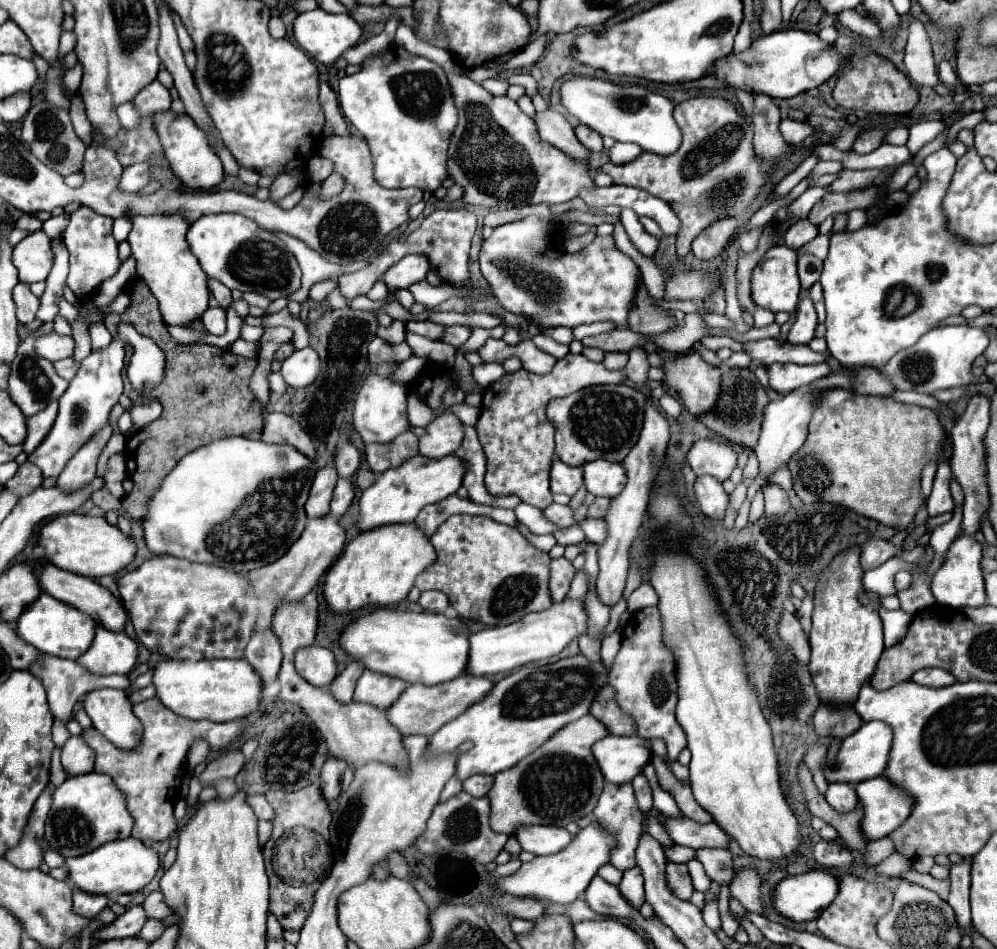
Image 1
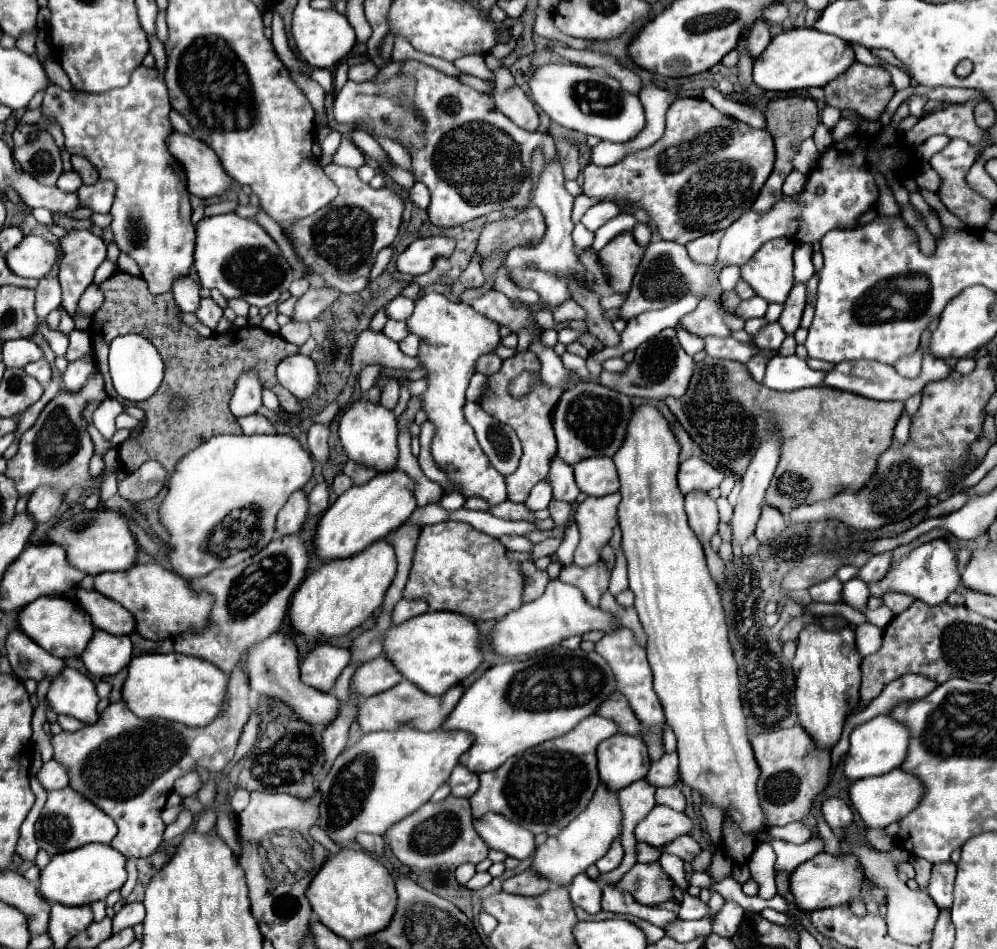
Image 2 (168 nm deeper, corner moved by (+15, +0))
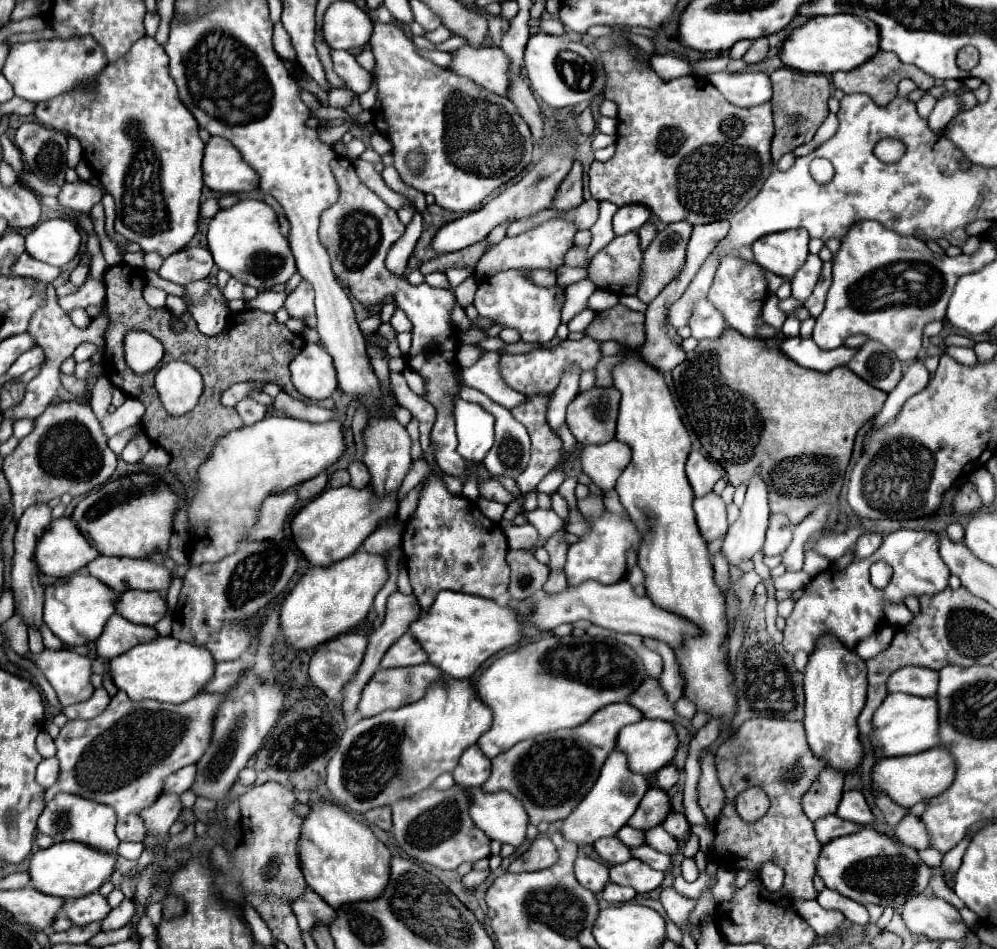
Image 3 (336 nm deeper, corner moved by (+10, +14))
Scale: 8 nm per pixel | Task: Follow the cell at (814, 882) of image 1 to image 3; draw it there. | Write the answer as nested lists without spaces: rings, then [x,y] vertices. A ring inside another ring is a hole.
[[[863,828],[861,832],[835,838],[829,844],[821,846],[821,854],[815,868],[817,876],[823,878],[827,888],[861,904],[873,902],[883,908],[901,908],[909,896],[925,892],[931,876],[931,868],[927,868],[917,858],[915,848],[893,844],[887,836],[881,836],[881,832],[873,828]]]

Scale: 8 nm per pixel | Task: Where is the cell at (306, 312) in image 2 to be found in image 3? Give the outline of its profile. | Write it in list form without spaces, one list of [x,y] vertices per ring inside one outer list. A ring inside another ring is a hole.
[[[303,280],[287,298],[285,308],[289,310],[291,318],[299,318],[303,320],[309,328],[315,326],[317,318],[315,318],[315,306],[313,306],[313,286]]]

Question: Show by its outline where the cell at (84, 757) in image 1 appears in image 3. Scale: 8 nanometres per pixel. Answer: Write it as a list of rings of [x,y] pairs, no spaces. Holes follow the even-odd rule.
[[[45,758],[41,760],[41,764],[37,766],[37,782],[43,788],[51,788],[59,778],[59,760],[53,758]]]

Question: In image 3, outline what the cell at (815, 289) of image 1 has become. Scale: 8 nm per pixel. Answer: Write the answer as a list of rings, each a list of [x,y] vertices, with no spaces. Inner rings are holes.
[[[825,262],[825,264],[823,264],[823,270],[821,270],[821,278],[819,278],[813,294],[811,294],[811,296],[805,300],[805,304],[803,304],[813,318],[817,318],[817,316],[823,312],[825,294],[827,294],[827,290],[829,290],[829,284],[831,284],[831,262]]]

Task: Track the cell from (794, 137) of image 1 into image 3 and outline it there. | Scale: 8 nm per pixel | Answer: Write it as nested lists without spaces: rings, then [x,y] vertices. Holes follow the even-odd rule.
[[[717,72],[709,76],[709,82],[725,96],[727,102],[737,104],[741,108],[759,106],[771,100],[769,76],[761,72],[741,72],[741,74]]]

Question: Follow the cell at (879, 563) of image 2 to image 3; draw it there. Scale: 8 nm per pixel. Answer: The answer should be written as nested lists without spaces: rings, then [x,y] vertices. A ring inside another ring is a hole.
[[[865,534],[857,540],[855,544],[855,552],[853,552],[853,558],[855,560],[863,560],[863,558],[869,558],[883,542],[883,536],[881,534]]]

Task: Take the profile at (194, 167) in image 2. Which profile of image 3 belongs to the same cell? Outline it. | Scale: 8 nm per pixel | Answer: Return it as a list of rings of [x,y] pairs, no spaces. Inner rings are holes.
[[[211,136],[203,150],[203,182],[221,194],[249,192],[259,186],[257,174],[247,168],[241,154],[221,136]]]

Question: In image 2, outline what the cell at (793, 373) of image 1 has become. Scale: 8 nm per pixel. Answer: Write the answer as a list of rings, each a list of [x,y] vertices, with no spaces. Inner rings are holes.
[[[776,356],[768,362],[764,386],[772,390],[800,390],[808,386],[822,386],[824,370],[812,370],[798,356]]]

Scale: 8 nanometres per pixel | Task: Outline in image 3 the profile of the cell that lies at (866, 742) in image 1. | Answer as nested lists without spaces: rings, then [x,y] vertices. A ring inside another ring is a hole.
[[[889,694],[873,714],[873,732],[869,742],[883,758],[919,754],[937,746],[937,700],[909,694]]]

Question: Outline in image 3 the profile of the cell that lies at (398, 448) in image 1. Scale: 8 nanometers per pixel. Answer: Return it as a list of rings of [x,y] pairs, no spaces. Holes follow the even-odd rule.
[[[355,460],[355,462],[349,464],[349,474],[351,474],[351,484],[353,484],[355,488],[363,488],[363,486],[367,486],[369,480],[371,480],[369,470],[367,470],[365,464],[359,462],[359,460]]]

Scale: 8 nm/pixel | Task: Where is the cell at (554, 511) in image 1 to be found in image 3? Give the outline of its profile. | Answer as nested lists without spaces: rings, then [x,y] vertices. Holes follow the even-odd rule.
[[[497,480],[479,482],[479,490],[481,490],[481,496],[487,500],[495,500],[495,502],[503,502],[503,504],[513,502],[513,494],[509,490],[505,490]]]

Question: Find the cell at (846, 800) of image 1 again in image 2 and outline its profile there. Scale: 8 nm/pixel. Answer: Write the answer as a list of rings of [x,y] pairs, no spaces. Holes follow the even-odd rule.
[[[826,798],[822,802],[822,812],[824,812],[824,818],[826,818],[828,826],[836,832],[846,830],[854,822],[850,806],[840,798]]]

